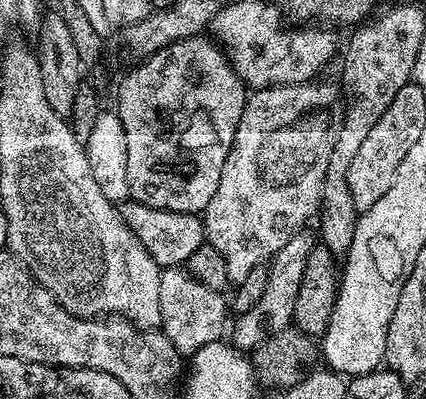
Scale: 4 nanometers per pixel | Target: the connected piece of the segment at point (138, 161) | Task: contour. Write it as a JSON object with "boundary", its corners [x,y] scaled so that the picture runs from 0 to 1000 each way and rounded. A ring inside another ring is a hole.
{"boundary":[[[488,90],[418,100],[350,135],[345,145],[319,163],[329,165],[315,168],[282,206],[282,268],[277,268],[286,321],[296,321],[296,451],[305,451],[308,504],[331,506],[352,521],[380,521],[399,531],[469,536],[484,521],[484,511],[493,511],[502,479],[512,474],[512,441],[521,441],[521,411],[531,411],[531,391],[545,368],[549,331],[559,321],[559,301],[568,301],[577,218],[561,190],[545,178],[535,138]]]}

